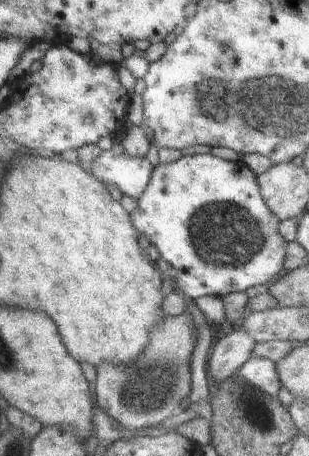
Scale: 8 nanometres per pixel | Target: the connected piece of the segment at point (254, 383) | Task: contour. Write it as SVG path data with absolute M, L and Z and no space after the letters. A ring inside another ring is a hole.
M263 357L249 358L239 369L236 377L243 385L259 389L261 393L265 393L271 399L278 397L281 385L279 384L277 371L275 371L275 362L271 359L264 359Z

